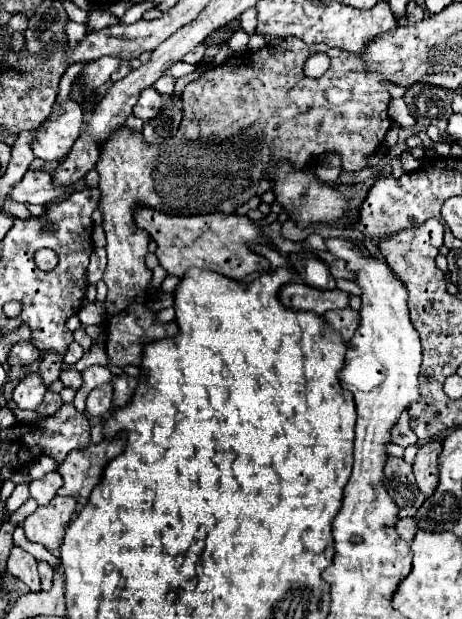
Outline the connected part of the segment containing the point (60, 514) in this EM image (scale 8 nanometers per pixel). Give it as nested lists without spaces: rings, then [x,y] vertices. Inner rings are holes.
[[[57,495],[57,499],[53,499],[47,507],[37,507],[23,521],[27,539],[45,545],[49,551],[59,549],[65,537],[67,523],[71,521],[75,509],[77,501],[73,497],[61,497],[61,495]]]

